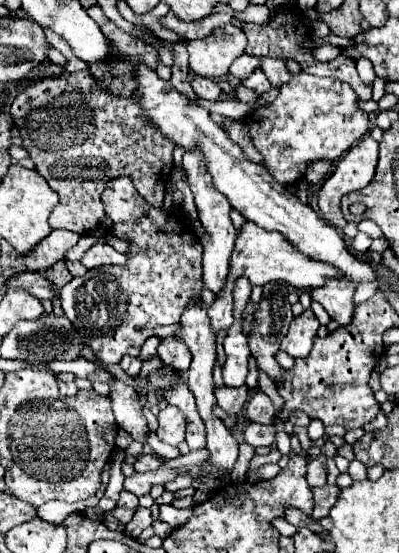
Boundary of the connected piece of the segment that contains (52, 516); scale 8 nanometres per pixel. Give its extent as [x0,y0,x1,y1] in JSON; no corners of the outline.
[39,498,99,524]

